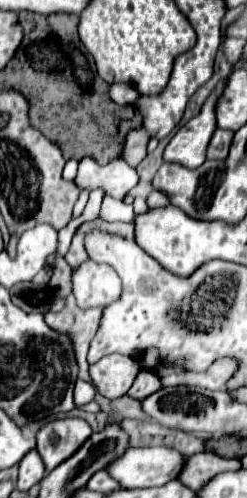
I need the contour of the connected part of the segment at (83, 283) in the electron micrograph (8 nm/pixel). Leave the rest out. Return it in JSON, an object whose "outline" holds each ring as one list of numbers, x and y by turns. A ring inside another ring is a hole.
{"outline":[[86,261,74,271,74,297,80,309,88,307,108,307,122,295,122,283,118,273,110,265,100,265,96,261]]}

